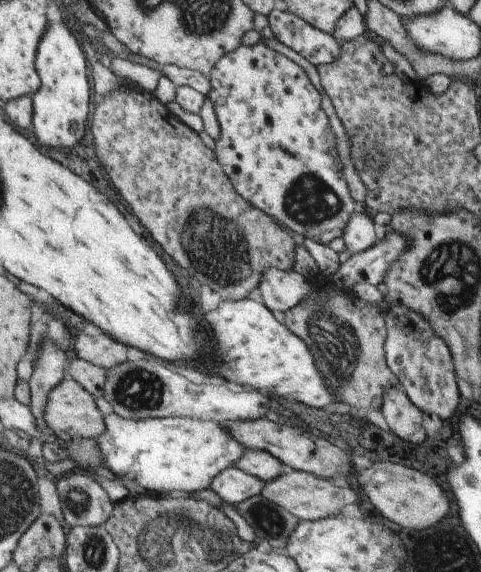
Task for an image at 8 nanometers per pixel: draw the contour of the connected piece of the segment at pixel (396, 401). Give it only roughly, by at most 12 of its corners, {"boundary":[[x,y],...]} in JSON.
{"boundary":[[403,389],[385,393],[382,424],[423,443],[423,412]]}

